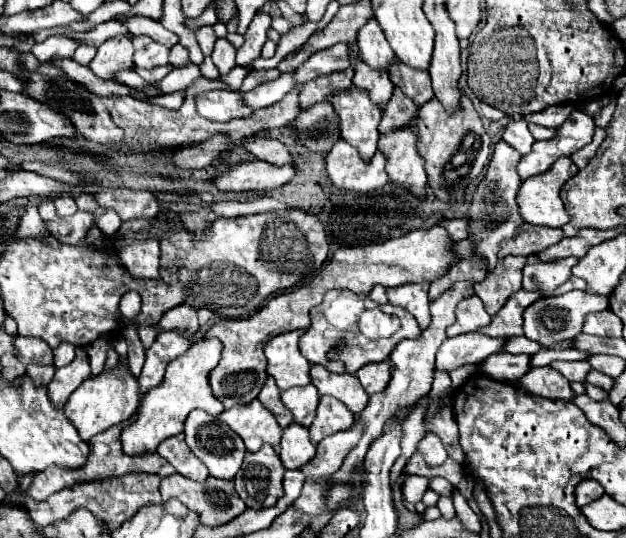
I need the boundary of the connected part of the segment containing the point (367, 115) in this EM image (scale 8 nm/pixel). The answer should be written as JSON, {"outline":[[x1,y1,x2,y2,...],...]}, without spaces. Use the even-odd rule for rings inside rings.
{"outline":[[357,87,335,91,327,99,339,117,341,137,355,145,359,155,369,161,377,151,377,125,383,109,377,109,377,105,369,101,369,95]]}

